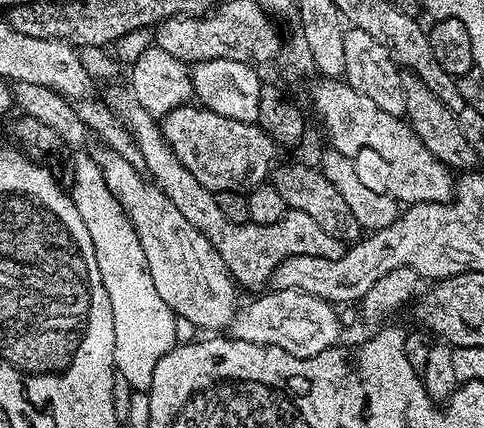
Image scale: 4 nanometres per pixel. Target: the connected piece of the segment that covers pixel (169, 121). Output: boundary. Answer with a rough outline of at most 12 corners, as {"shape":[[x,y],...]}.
{"shape":[[201,105],[160,128],[209,191],[249,193],[271,178],[276,145],[253,123]]}

